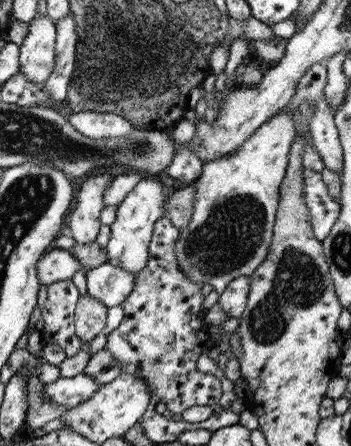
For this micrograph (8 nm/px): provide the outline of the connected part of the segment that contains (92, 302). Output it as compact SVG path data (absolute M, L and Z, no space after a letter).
M88 294L79 297L75 308L75 331L83 344L107 330L108 309L100 299Z

